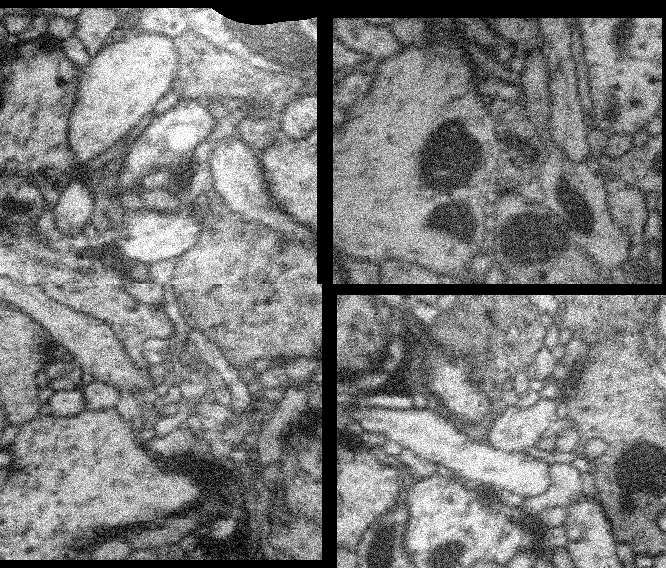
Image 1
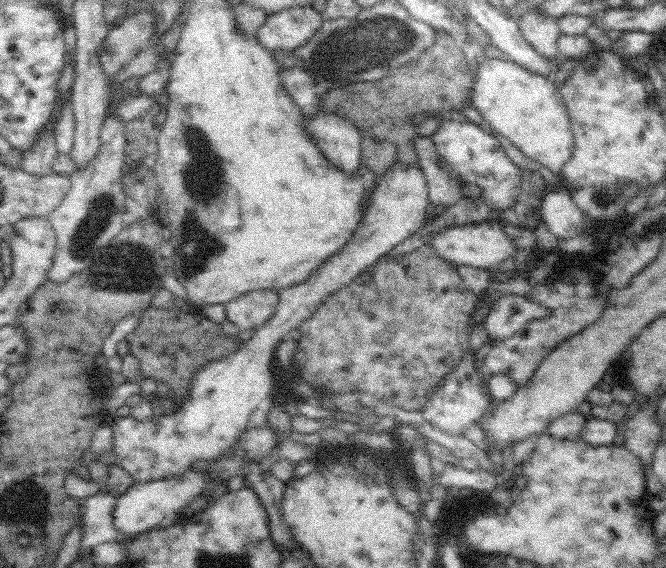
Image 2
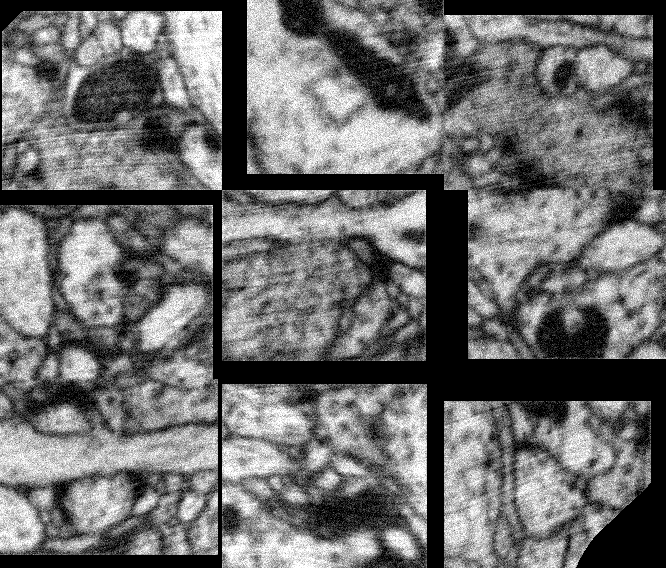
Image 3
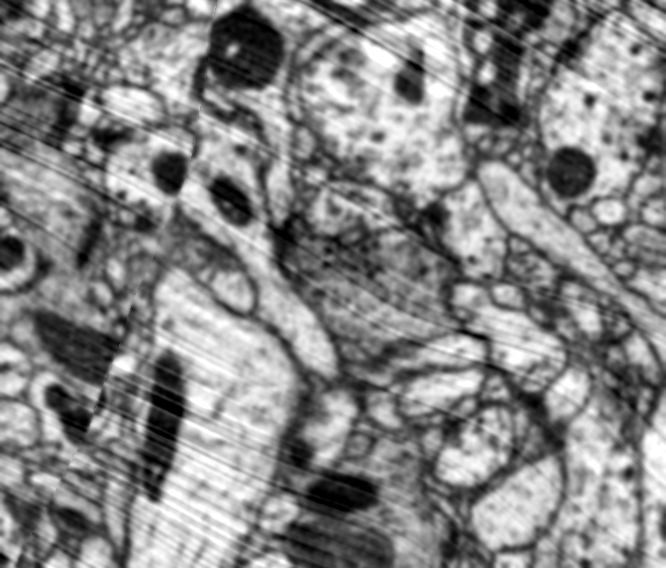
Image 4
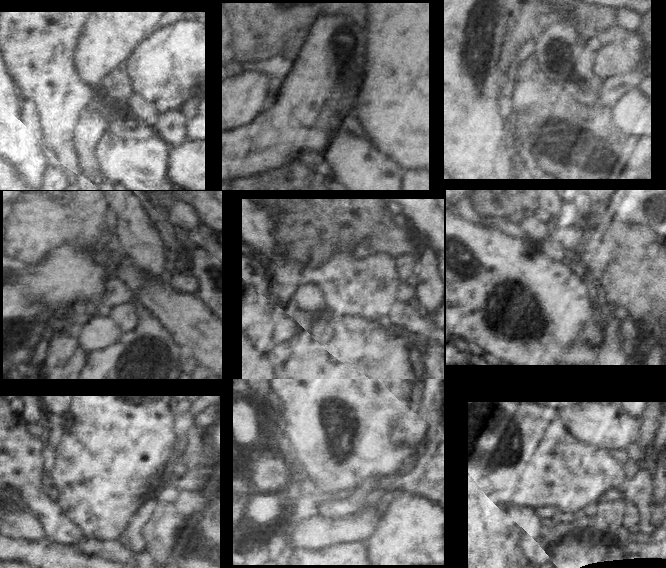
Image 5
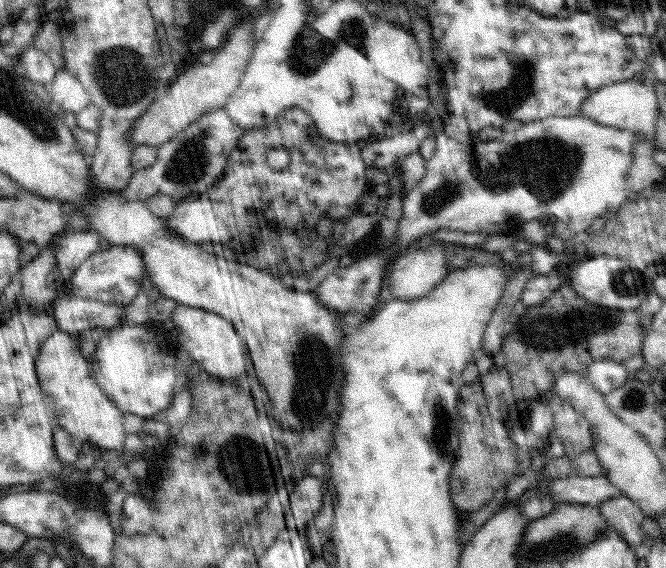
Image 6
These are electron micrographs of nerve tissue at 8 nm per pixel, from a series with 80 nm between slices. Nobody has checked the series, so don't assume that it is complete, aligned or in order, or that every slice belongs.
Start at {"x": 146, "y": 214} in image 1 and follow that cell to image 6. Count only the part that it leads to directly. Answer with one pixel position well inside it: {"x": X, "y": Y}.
{"x": 213, "y": 342}

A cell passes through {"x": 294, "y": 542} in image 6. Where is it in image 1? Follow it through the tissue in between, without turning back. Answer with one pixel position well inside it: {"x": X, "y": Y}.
{"x": 376, "y": 42}

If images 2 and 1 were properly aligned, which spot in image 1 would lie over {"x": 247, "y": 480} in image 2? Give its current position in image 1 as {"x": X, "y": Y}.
{"x": 426, "y": 462}

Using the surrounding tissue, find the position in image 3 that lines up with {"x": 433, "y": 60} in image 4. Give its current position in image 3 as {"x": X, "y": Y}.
{"x": 450, "y": 525}

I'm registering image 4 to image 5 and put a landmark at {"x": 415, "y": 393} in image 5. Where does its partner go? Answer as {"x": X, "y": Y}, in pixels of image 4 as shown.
{"x": 298, "y": 75}

